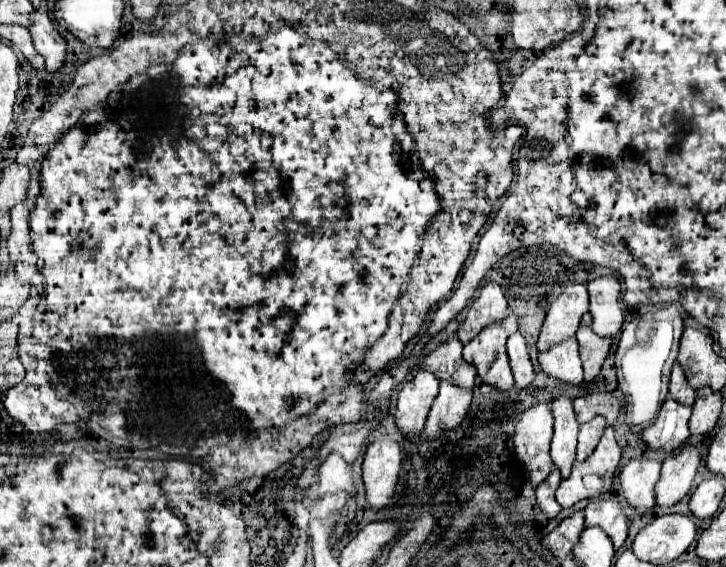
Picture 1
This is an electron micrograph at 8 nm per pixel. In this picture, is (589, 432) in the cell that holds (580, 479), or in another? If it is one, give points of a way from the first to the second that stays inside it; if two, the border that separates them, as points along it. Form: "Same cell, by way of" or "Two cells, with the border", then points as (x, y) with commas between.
Two cells, with the border (577, 460), (585, 461), (594, 453), (606, 432), (607, 426)

